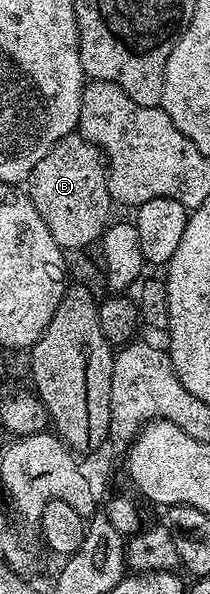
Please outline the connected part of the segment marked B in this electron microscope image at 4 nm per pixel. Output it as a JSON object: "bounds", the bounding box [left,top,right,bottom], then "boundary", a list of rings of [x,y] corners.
{"bounds":[26,131,114,249],"boundary":[[[79,131],[59,140],[50,154],[34,166],[26,181],[26,191],[34,202],[34,210],[38,210],[42,222],[46,222],[46,230],[54,234],[54,242],[62,249],[87,249],[95,245],[110,223],[108,215],[114,209],[114,201],[108,189],[104,153]]]}

